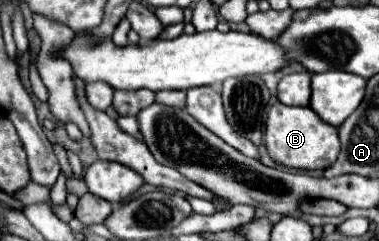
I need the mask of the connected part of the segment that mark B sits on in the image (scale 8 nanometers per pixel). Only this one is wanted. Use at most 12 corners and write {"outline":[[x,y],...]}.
{"outline":[[275,102],[269,156],[297,170],[325,170],[339,156],[337,128],[309,106]]}

